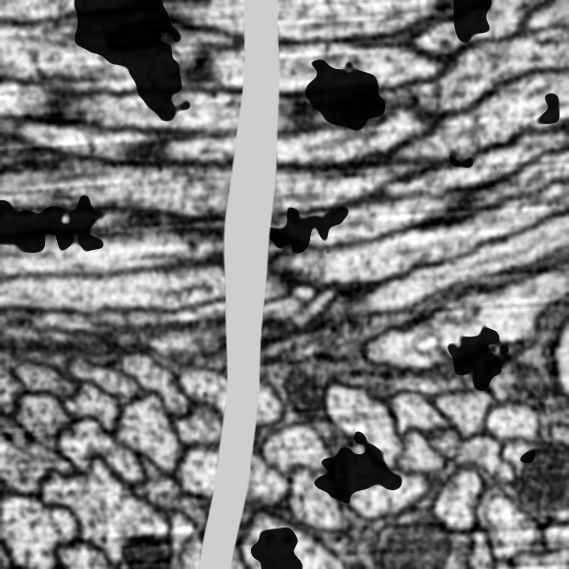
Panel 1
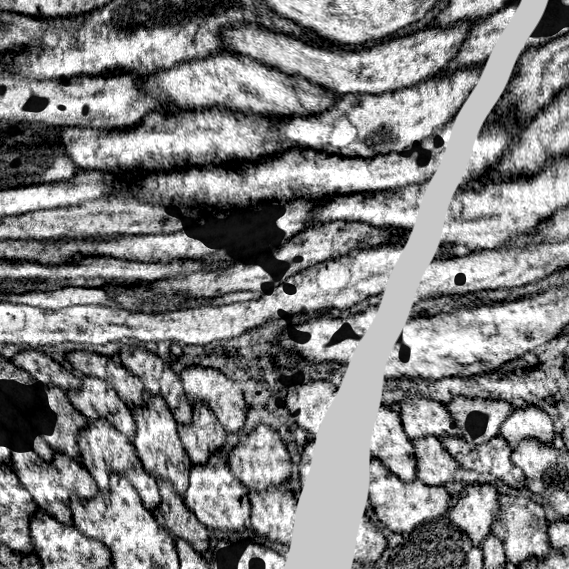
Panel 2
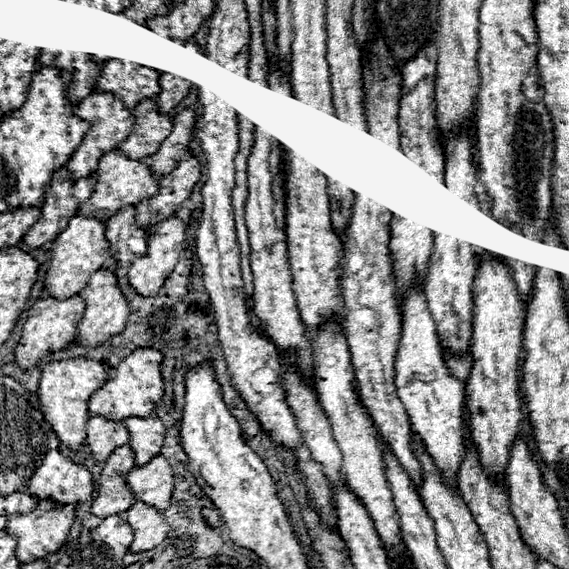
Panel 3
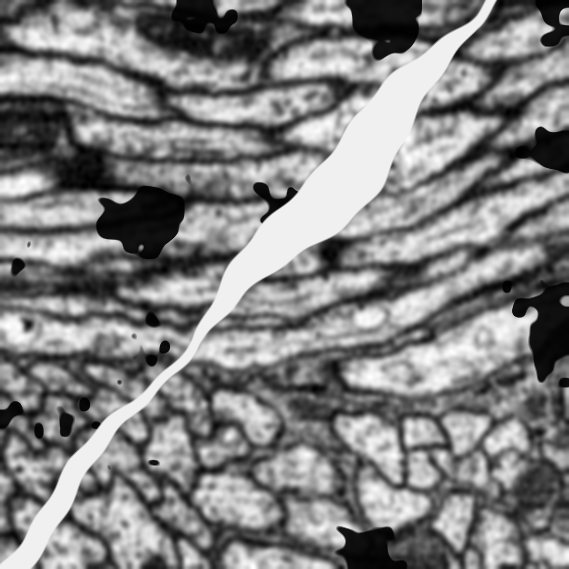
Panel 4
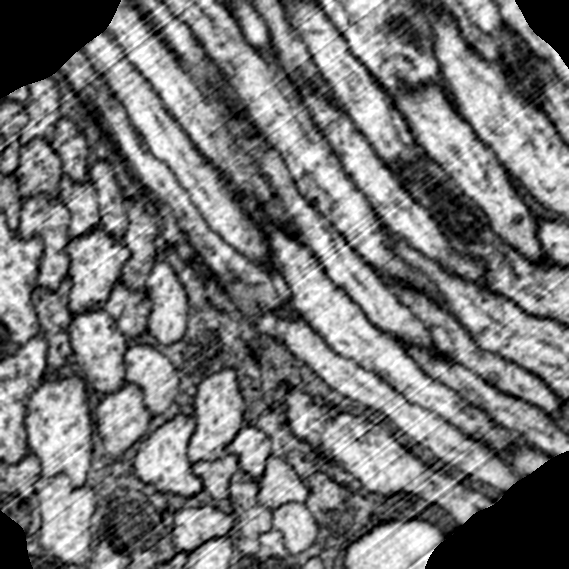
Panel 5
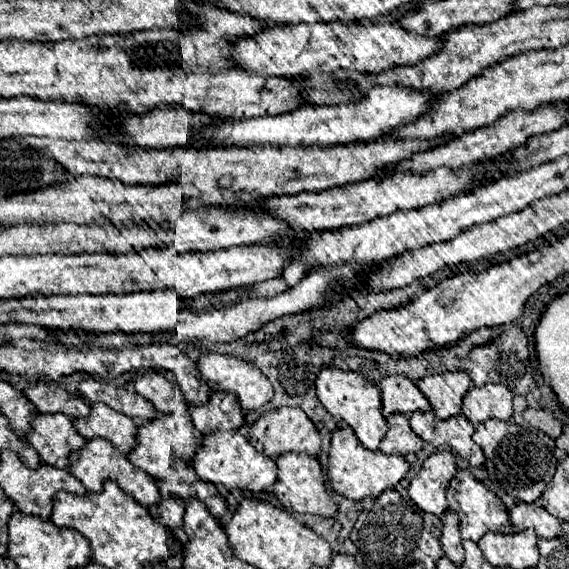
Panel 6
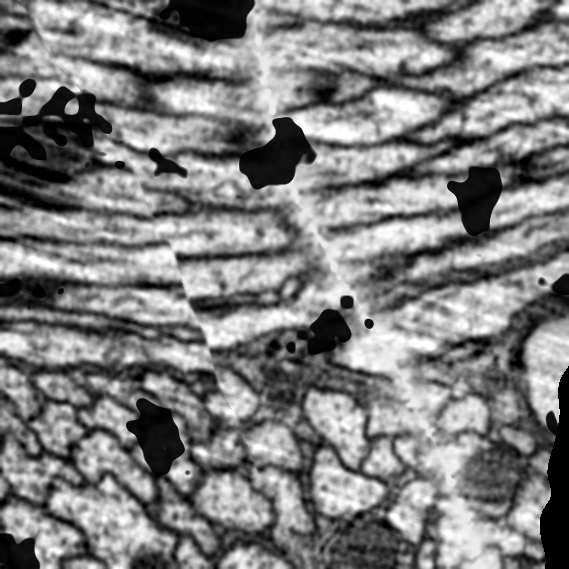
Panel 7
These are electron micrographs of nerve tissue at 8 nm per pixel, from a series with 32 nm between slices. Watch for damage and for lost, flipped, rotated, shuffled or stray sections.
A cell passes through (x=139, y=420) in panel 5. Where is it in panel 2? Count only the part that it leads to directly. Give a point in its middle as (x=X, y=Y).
(x=274, y=514)

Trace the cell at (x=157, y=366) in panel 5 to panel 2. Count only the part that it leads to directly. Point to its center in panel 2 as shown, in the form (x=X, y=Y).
(x=262, y=458)

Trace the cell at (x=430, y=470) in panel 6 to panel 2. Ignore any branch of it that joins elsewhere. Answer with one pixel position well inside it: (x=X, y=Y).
(x=477, y=505)

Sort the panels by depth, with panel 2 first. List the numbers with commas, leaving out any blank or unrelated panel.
2, 4, 3, 7, 6, 1, 5

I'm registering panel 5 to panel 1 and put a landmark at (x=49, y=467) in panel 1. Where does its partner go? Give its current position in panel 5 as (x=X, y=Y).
(x=2, y=209)

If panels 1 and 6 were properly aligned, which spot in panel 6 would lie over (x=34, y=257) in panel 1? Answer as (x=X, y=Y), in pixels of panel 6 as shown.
(x=43, y=275)

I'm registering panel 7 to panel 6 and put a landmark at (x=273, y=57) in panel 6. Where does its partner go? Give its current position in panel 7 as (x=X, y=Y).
(x=277, y=52)

